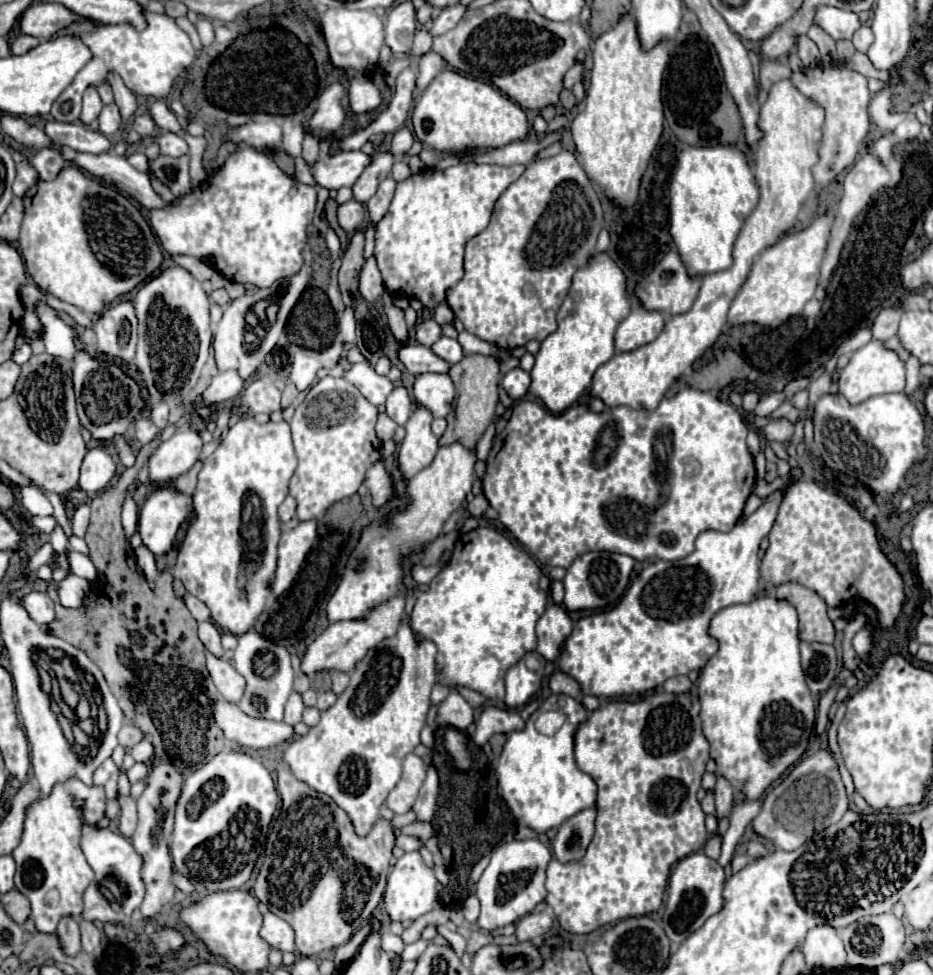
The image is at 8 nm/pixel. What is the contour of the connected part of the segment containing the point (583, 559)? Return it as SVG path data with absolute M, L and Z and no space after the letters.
M589 551L579 555L573 565L567 569L567 575L563 579L565 585L565 607L569 611L579 609L609 609L613 607L623 591L627 589L631 571L635 561L629 555L621 553L609 553L609 551Z

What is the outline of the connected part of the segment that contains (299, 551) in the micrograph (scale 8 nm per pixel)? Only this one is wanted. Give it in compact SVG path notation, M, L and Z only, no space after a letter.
M315 521L299 523L295 529L281 533L279 547L277 547L277 553L279 553L277 571L275 571L275 579L269 585L271 593L275 597L285 593L293 585L315 537L317 537L317 523Z

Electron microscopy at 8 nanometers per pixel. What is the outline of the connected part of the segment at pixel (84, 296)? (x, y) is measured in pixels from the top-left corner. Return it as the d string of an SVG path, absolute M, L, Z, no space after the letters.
M65 165L53 181L37 179L23 197L25 217L19 233L19 247L31 279L53 297L71 303L87 313L101 313L113 299L145 281L163 261L161 247L139 209L113 187L105 187L75 165Z

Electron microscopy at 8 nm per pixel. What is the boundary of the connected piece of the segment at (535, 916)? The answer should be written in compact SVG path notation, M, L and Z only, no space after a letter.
M547 911L531 913L531 915L525 915L517 923L515 935L519 941L539 941L539 937L545 937L551 927L553 927L553 915L551 913L547 913Z

